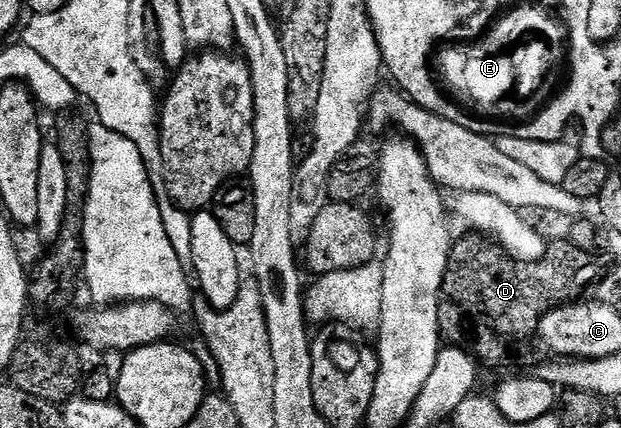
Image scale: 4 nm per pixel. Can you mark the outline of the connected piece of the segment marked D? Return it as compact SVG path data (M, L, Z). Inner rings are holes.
M467 234L464 240L456 239L454 241L451 256L447 260L447 273L443 279L443 289L439 295L439 335L448 345L456 348L464 349L475 357L480 365L488 364L489 367L495 368L499 363L507 364L511 360L511 355L522 346L526 340L534 341L539 331L539 324L543 320L543 315L551 311L552 308L562 308L564 304L570 304L578 301L583 291L590 289L592 285L600 279L601 264L591 264L591 260L587 260L587 255L583 256L585 250L581 250L577 246L573 246L570 240L560 240L552 243L547 249L547 255L541 260L536 260L533 264L520 264L511 259L498 244L492 242L488 237L482 234Z

